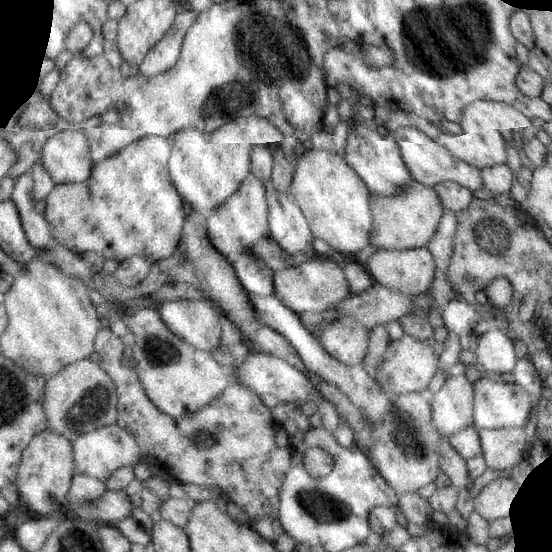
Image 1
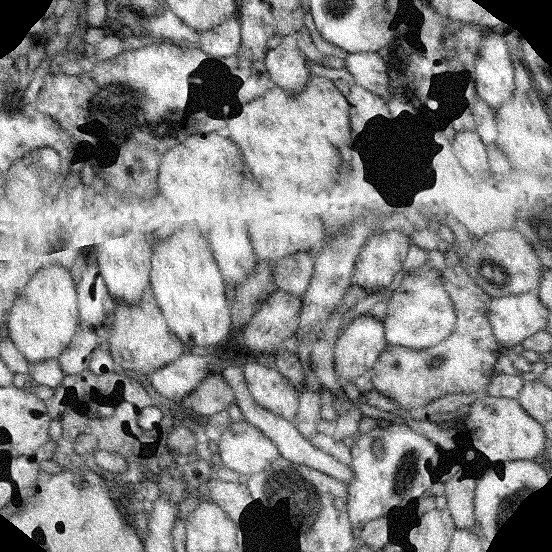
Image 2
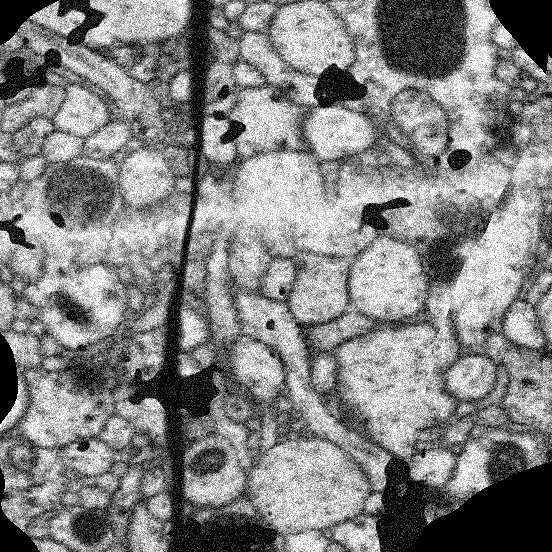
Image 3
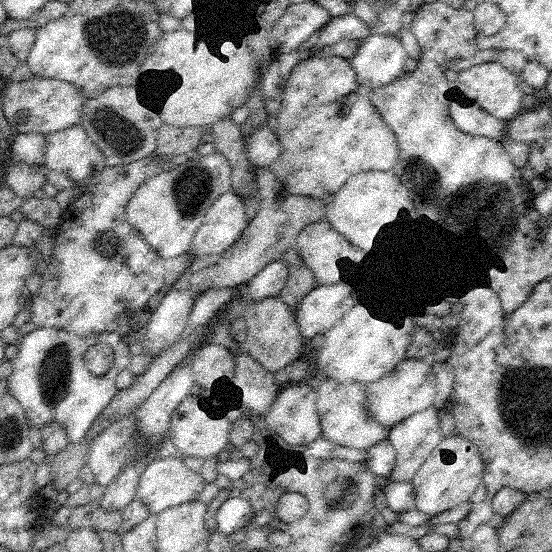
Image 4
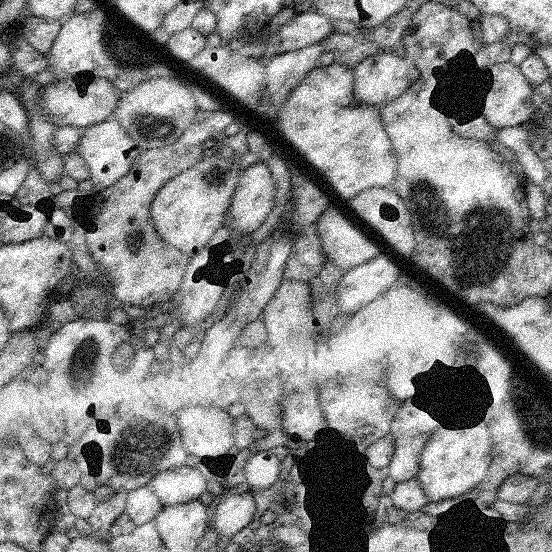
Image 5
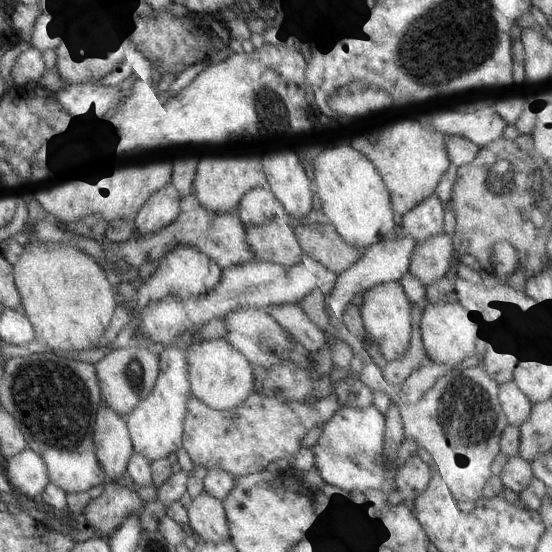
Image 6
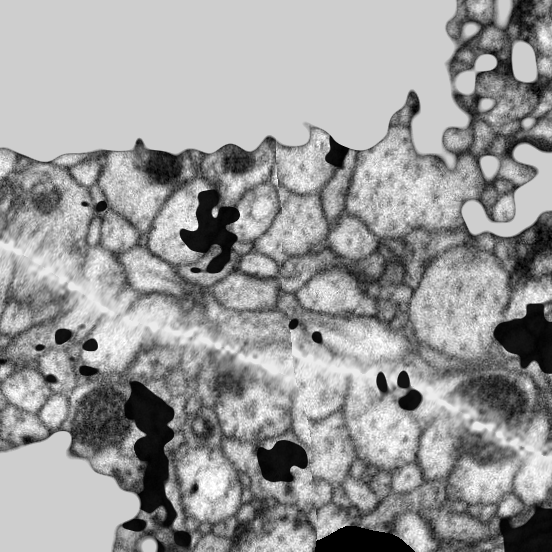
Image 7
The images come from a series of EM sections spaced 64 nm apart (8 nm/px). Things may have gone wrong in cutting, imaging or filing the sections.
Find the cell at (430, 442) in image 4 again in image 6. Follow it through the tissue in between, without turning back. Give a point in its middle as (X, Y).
(481, 127)

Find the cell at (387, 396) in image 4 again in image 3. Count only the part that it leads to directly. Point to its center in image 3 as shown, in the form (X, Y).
(331, 133)

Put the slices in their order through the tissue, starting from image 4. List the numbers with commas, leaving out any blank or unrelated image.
4, 1, 5, 2, 3, 6, 7

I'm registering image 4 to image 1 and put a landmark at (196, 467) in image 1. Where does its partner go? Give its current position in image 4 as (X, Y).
(80, 243)

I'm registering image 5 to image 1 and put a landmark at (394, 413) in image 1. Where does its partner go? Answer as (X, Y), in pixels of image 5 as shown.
(154, 424)

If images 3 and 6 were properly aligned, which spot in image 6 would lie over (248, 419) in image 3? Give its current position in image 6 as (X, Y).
(147, 319)

